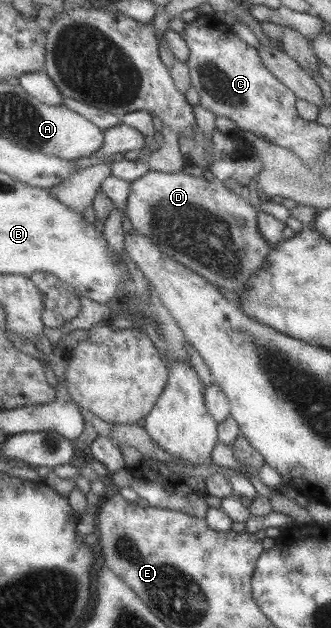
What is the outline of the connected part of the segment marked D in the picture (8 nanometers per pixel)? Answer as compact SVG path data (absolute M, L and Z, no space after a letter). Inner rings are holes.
M187 169L173 174L148 170L145 175L130 182L126 202L124 215L137 234L147 238L161 253L229 292L243 293L246 281L260 268L272 248L257 230L255 209L229 192L223 182L215 179L205 181L197 171Z

